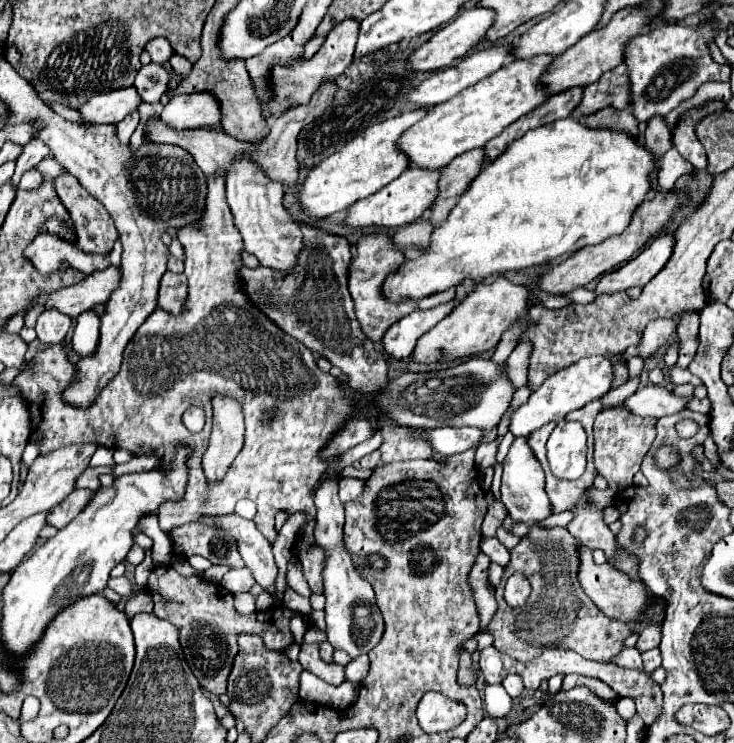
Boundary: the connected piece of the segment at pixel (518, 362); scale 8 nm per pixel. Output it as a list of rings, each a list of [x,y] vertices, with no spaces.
[[[518,344],[512,354],[508,356],[508,360],[504,362],[506,368],[506,376],[508,380],[514,384],[514,388],[522,388],[526,384],[526,368],[528,368],[528,356],[530,356],[530,346]]]

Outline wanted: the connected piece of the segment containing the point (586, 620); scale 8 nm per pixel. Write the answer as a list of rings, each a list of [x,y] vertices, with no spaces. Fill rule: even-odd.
[[[540,522],[528,524],[528,534],[510,550],[510,562],[496,588],[498,610],[486,632],[494,636],[494,648],[528,662],[544,650],[574,650],[596,662],[608,662],[624,648],[624,640],[632,630],[628,624],[608,618],[578,584],[578,540],[570,536],[566,526],[546,528]],[[514,572],[524,572],[532,584],[532,594],[522,608],[510,608],[504,602],[504,584]]]

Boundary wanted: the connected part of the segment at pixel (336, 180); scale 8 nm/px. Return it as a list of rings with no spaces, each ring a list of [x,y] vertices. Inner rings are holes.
[[[416,108],[404,114],[398,114],[394,118],[388,118],[384,122],[378,122],[364,132],[360,132],[356,138],[352,138],[340,152],[328,156],[318,166],[314,166],[306,178],[306,182],[300,188],[300,202],[302,206],[314,216],[314,218],[326,218],[334,212],[340,212],[344,208],[350,208],[354,202],[378,192],[382,186],[390,184],[394,178],[398,178],[406,168],[406,156],[398,152],[398,140],[406,128],[416,124],[420,116],[424,116],[428,108]]]

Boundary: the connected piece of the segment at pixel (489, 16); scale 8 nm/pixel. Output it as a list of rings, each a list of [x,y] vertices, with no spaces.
[[[474,6],[470,10],[464,10],[458,18],[454,18],[450,24],[444,24],[426,44],[422,44],[412,56],[410,56],[410,66],[412,70],[428,72],[428,70],[438,70],[454,64],[458,58],[466,56],[480,40],[484,40],[486,32],[490,30],[490,24],[494,24],[494,10],[492,8],[482,8]]]

